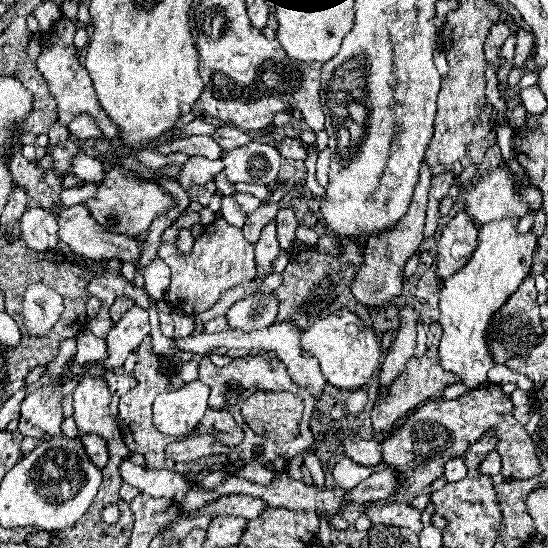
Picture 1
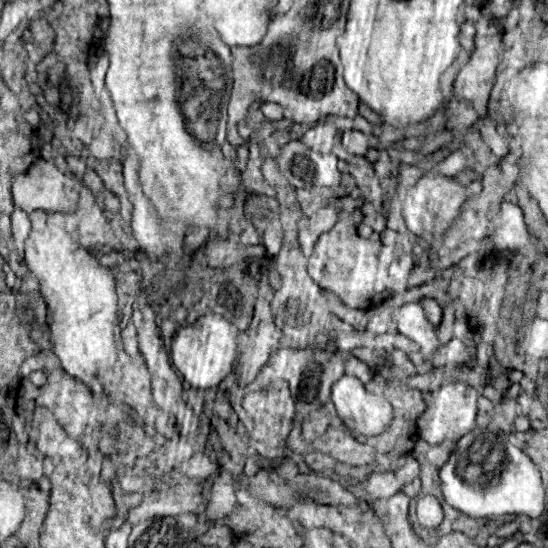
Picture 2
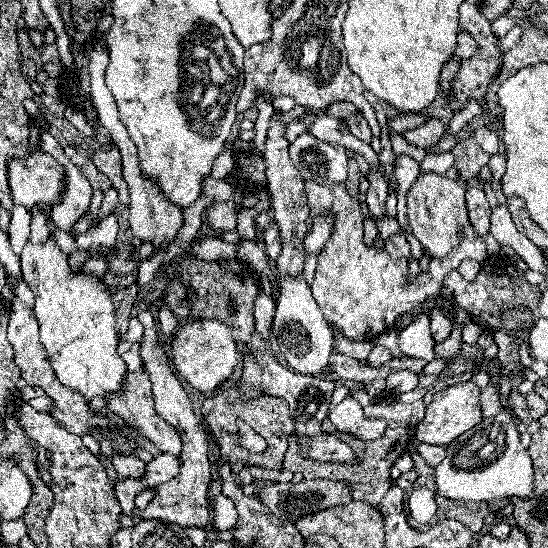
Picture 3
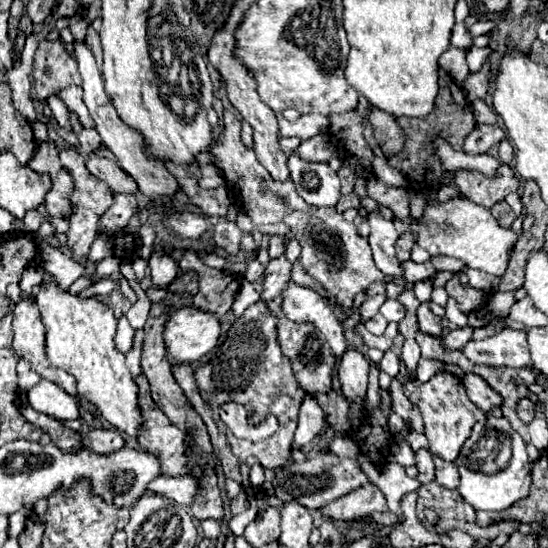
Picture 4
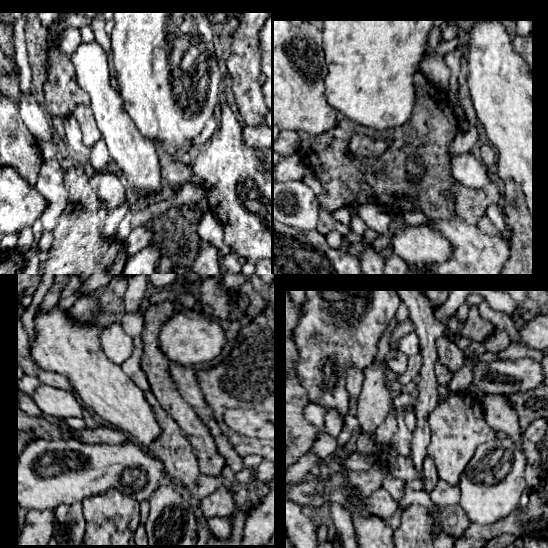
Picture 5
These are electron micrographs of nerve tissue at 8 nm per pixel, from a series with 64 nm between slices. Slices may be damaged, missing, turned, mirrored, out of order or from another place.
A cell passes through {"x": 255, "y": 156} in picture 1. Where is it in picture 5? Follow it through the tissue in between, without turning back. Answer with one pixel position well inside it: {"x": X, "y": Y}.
{"x": 295, "y": 204}

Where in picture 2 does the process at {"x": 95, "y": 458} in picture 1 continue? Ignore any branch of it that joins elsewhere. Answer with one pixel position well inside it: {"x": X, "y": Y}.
{"x": 439, "y": 453}

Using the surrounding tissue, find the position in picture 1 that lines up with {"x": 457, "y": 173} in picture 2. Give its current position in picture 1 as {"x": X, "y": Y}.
{"x": 89, "y": 179}

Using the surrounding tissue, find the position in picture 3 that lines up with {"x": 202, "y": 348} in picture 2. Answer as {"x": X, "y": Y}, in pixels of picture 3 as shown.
{"x": 205, "y": 352}

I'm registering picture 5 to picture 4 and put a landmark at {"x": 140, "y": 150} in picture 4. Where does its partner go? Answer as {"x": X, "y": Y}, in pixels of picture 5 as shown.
{"x": 140, "y": 160}

